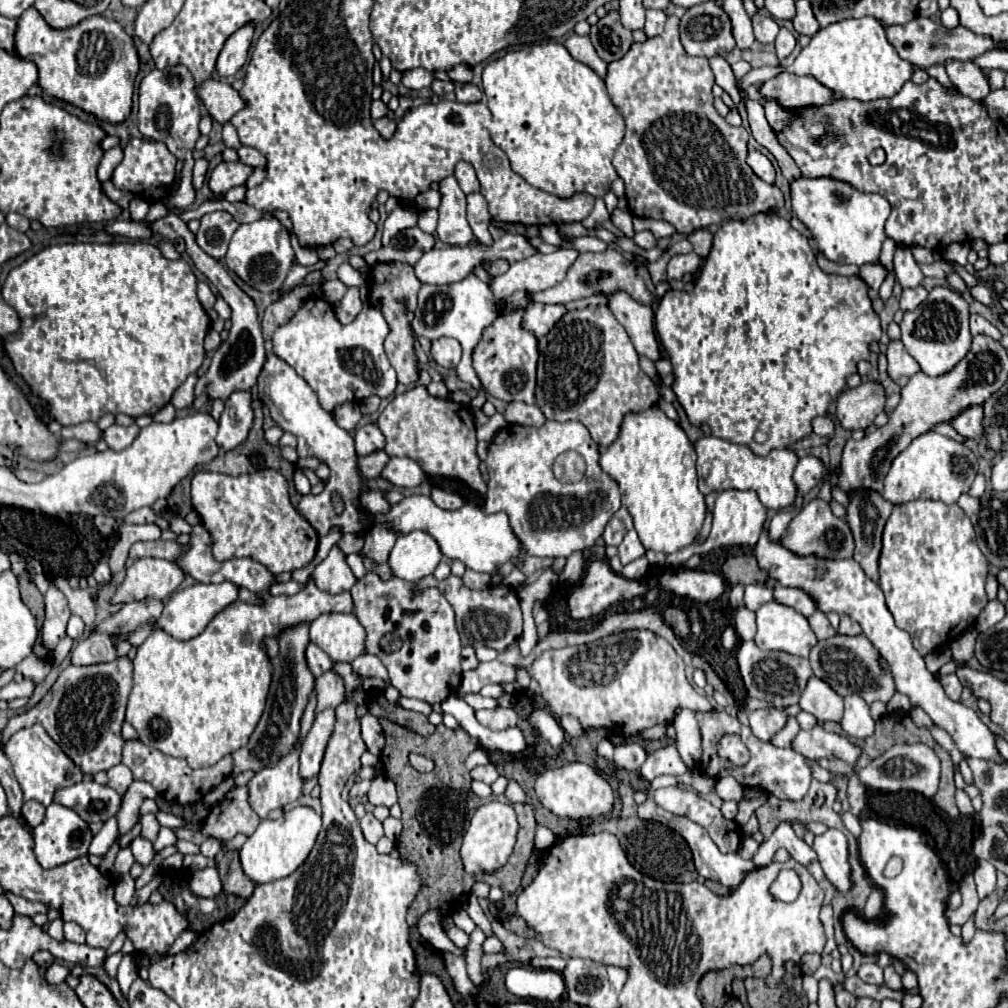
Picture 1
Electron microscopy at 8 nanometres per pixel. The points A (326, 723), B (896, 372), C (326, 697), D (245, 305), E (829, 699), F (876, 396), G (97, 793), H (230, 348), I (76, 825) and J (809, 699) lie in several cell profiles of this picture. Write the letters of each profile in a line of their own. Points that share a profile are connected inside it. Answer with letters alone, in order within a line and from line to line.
A
B
C
D H
E J
F
G
I

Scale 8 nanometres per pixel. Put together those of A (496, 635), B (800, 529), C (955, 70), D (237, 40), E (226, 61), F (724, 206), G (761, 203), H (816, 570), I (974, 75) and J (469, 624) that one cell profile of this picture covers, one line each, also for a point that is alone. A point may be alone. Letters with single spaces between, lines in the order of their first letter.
A J
B
C I
D E
F G
H

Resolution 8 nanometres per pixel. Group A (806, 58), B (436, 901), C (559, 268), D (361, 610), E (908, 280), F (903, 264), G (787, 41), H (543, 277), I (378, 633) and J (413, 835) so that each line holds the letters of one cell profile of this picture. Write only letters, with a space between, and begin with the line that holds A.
A
B J
C H
D I
E F
G

